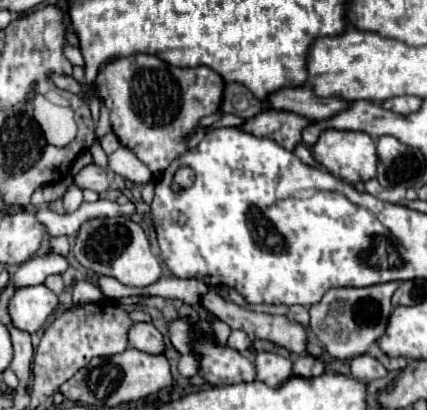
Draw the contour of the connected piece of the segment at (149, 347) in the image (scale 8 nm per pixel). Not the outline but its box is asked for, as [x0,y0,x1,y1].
[127,321,165,355]

